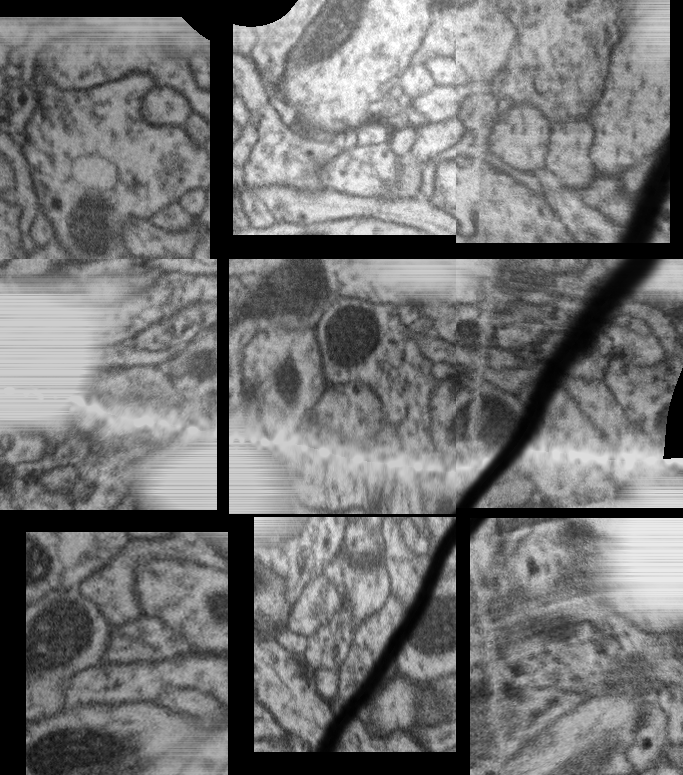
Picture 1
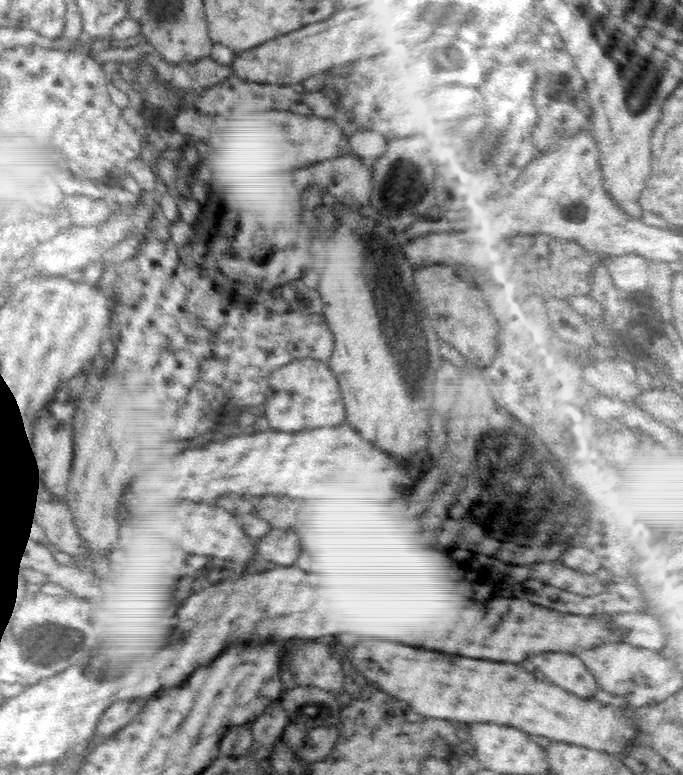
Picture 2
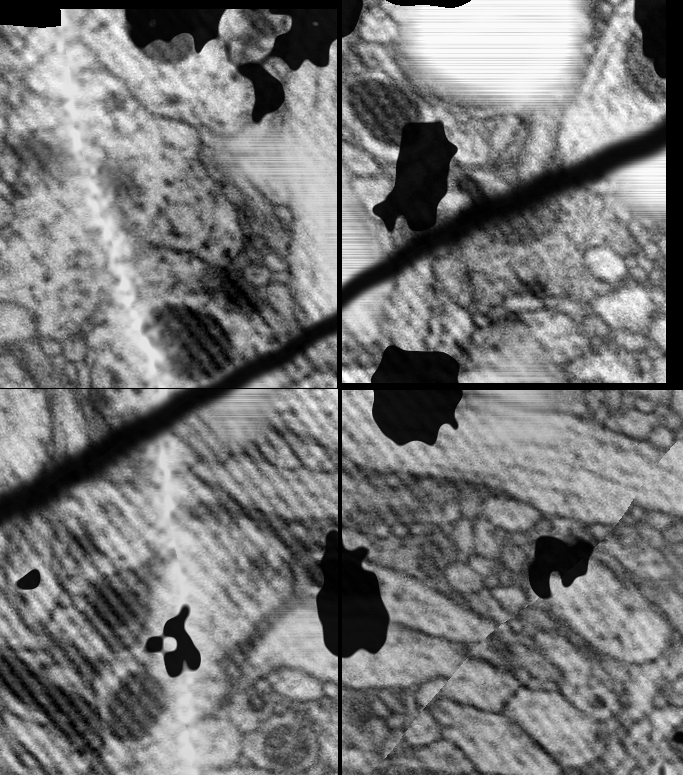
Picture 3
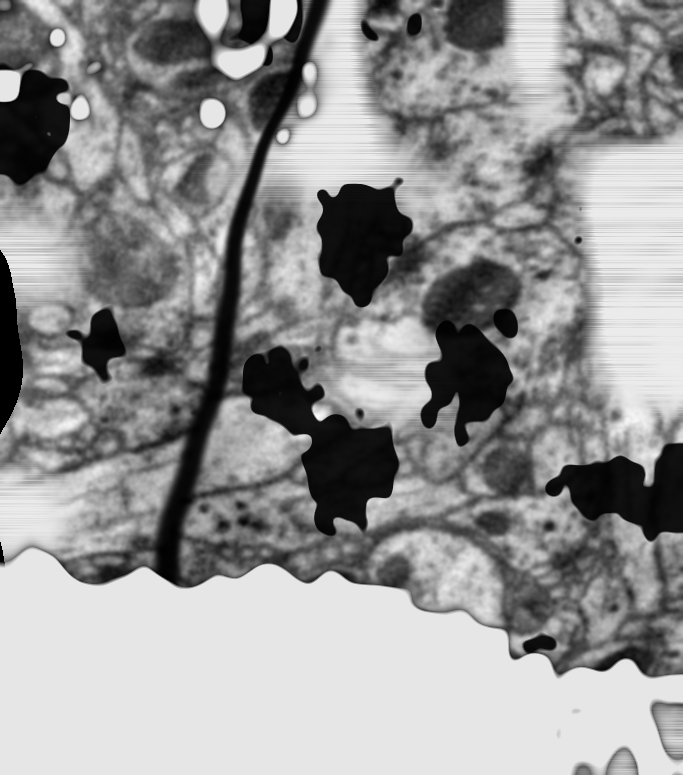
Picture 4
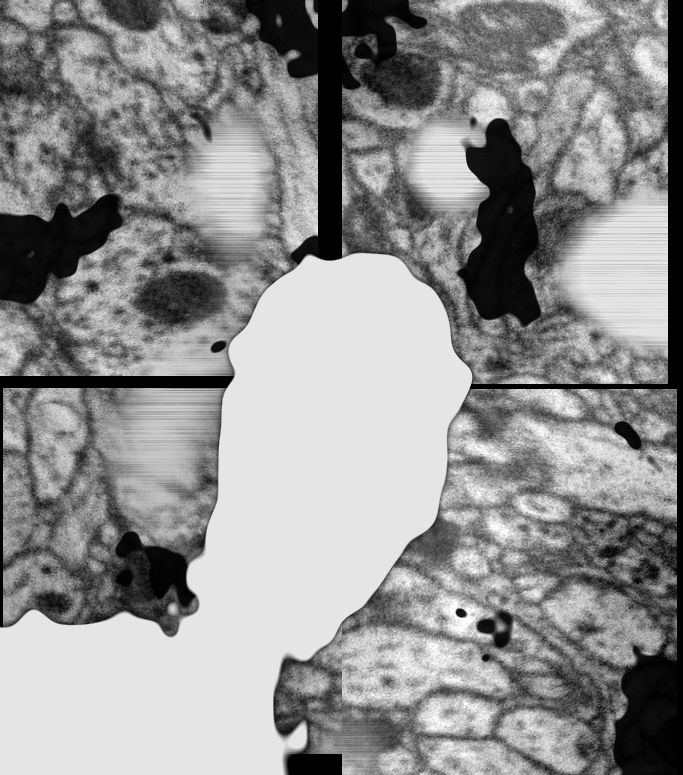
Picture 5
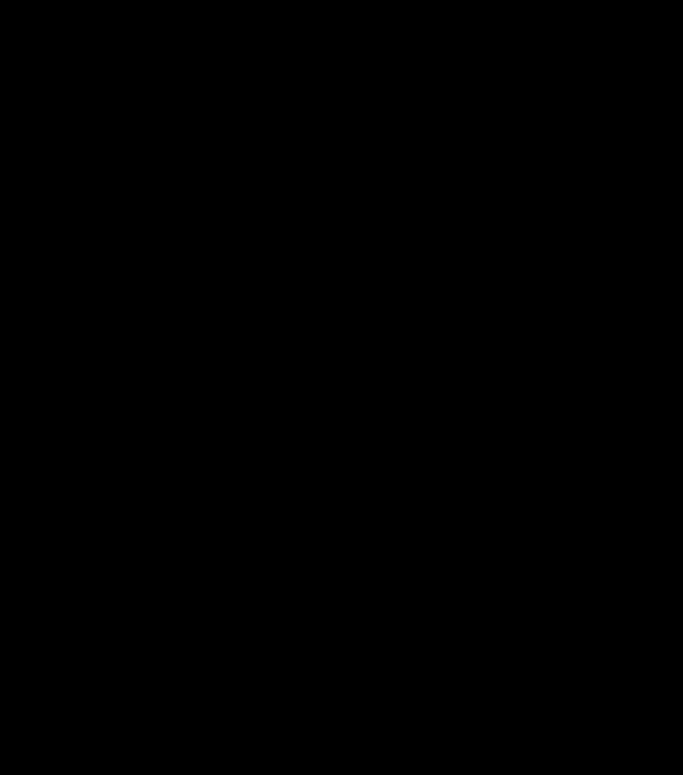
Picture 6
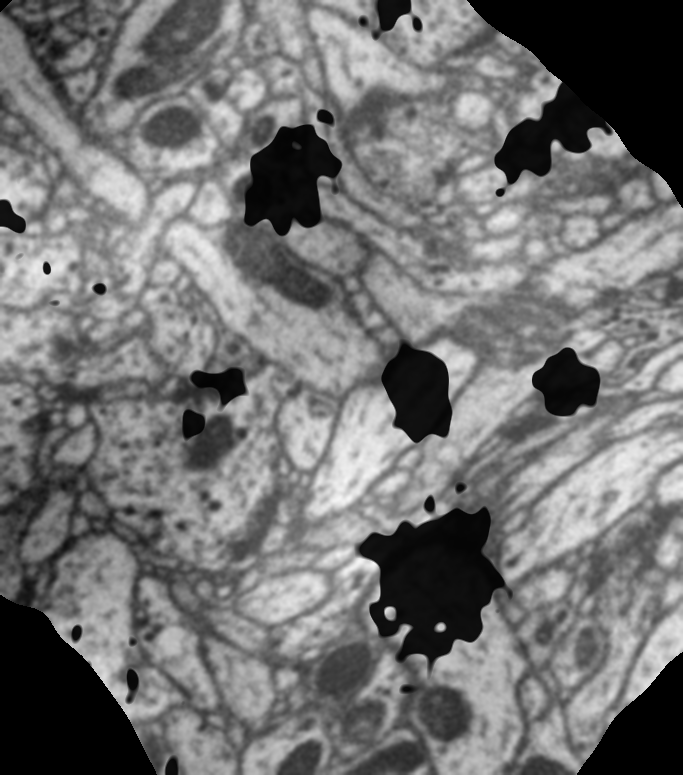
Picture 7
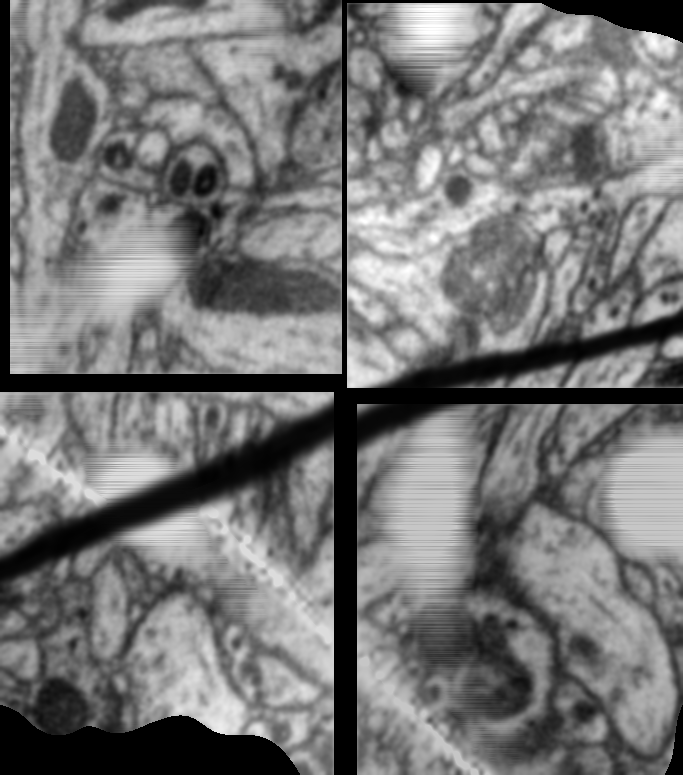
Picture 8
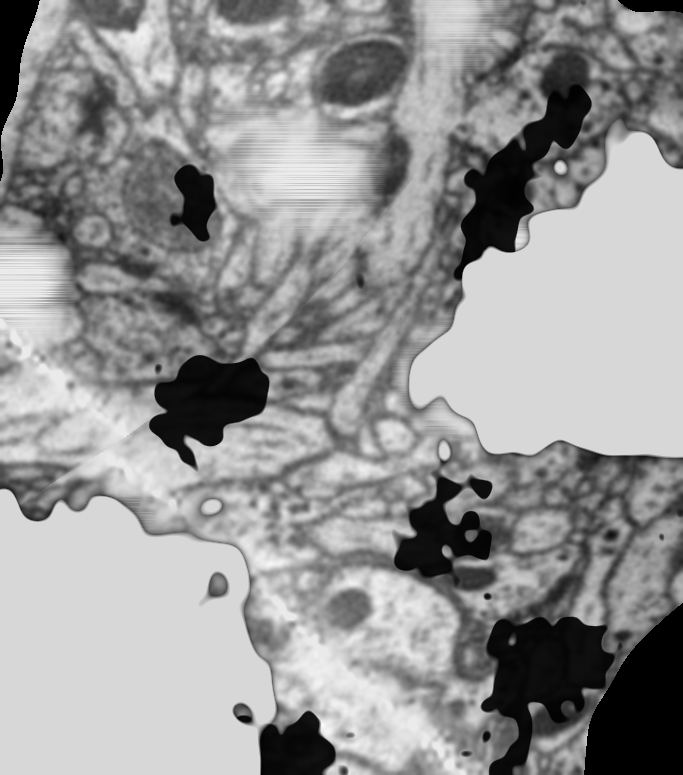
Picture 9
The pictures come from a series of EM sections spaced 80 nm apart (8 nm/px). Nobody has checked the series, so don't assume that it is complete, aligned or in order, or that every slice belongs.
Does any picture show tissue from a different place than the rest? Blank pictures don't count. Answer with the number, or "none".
1

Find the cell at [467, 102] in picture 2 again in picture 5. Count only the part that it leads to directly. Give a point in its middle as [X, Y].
[489, 109]

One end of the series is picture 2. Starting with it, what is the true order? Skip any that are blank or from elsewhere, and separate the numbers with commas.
2, 8, 7, 5, 3, 4, 9

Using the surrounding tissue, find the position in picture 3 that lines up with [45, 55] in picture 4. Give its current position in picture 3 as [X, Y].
[634, 57]

